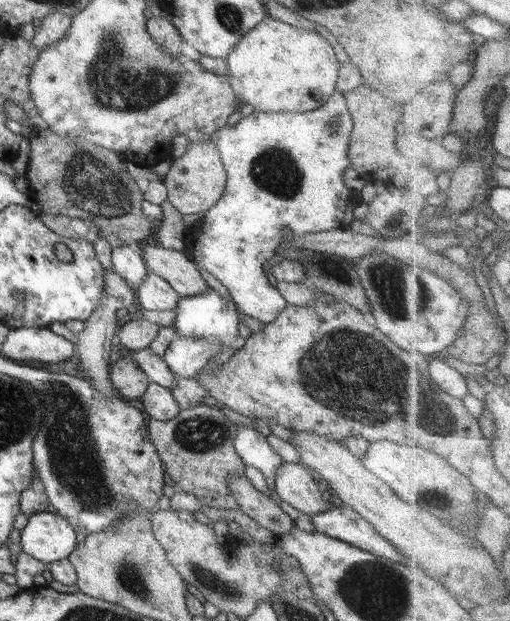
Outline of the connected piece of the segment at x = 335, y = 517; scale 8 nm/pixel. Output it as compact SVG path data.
M332 506L326 512L312 515L315 530L366 552L394 562L402 562L396 548L361 514L350 506Z

